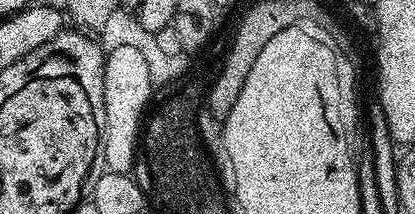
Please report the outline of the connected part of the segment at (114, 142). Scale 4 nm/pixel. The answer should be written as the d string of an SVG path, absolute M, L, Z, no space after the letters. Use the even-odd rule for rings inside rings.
M118 44L105 53L104 66L104 118L102 119L101 159L111 172L129 173L134 155L140 152L140 129L144 113L151 103L152 79L145 60L145 51L134 44ZM143 111L143 112L142 112Z

